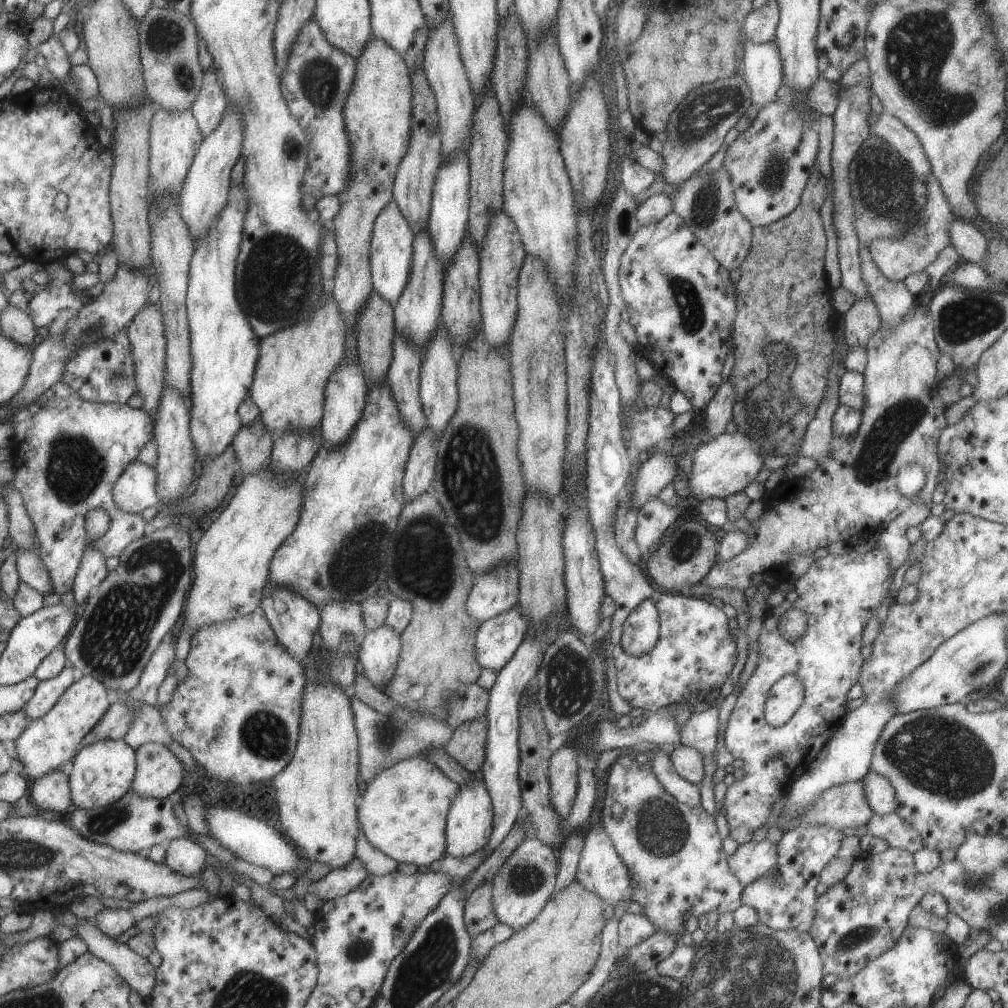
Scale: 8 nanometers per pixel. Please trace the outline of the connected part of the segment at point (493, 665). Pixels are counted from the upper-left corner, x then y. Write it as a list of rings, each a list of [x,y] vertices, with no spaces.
[[[511,606],[511,610],[503,610],[485,620],[476,632],[475,662],[481,669],[498,672],[513,656],[526,630],[527,618],[521,614],[519,606]]]

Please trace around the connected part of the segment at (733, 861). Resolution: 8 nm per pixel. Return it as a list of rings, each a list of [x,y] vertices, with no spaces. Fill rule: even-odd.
[[[763,839],[757,843],[749,841],[742,845],[738,845],[736,851],[731,856],[727,857],[727,866],[731,874],[737,878],[737,882],[743,886],[747,886],[750,882],[767,874],[769,870],[775,870],[777,858],[778,846],[775,846],[773,841],[769,842],[767,839]]]

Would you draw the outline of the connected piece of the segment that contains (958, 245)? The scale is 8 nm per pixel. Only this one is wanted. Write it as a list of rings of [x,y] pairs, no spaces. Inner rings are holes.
[[[956,218],[951,220],[947,226],[947,238],[957,255],[965,262],[973,262],[975,266],[980,266],[985,260],[988,240],[969,221]]]

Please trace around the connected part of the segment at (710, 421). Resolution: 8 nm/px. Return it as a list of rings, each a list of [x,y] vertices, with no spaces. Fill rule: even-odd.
[[[728,377],[719,384],[719,388],[714,392],[713,398],[704,408],[704,424],[707,434],[712,438],[719,436],[725,430],[727,422],[732,419],[732,408],[735,404],[735,390]]]

